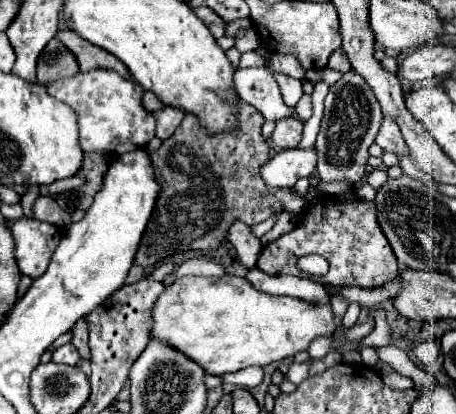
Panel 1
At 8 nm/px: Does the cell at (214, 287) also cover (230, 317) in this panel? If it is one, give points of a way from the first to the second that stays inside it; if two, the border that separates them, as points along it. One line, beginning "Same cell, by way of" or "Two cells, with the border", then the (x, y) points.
Same cell, by way of (224, 301)

